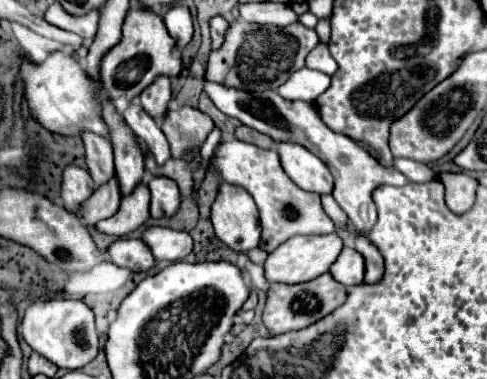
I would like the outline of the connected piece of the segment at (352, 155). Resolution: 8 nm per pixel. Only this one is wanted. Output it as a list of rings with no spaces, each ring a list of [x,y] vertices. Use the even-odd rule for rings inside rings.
[[[204,82],[204,92],[210,96],[210,100],[216,104],[216,108],[222,110],[226,116],[238,118],[242,124],[246,124],[246,126],[250,126],[250,128],[254,128],[262,134],[268,134],[274,142],[300,144],[306,150],[310,150],[314,156],[318,156],[330,168],[330,172],[334,176],[334,182],[336,182],[332,196],[338,202],[338,206],[348,214],[352,226],[356,228],[354,246],[358,250],[356,252],[354,248],[344,246],[338,260],[330,266],[330,274],[334,276],[334,280],[338,280],[346,288],[356,286],[362,280],[366,284],[378,282],[382,278],[382,272],[384,272],[384,258],[380,256],[378,248],[366,238],[366,234],[376,224],[372,192],[382,184],[404,186],[408,182],[408,178],[404,174],[396,172],[396,170],[384,168],[368,152],[364,152],[360,146],[356,146],[348,136],[332,132],[320,120],[320,116],[316,114],[316,110],[308,102],[284,100],[280,94],[276,94],[272,90],[262,92],[262,94],[248,94],[248,92],[242,92],[242,90],[236,90],[236,88],[226,88],[224,84],[214,84],[214,82]],[[362,256],[364,256],[364,260],[362,260]],[[364,262],[366,262],[366,274],[364,274]]]

